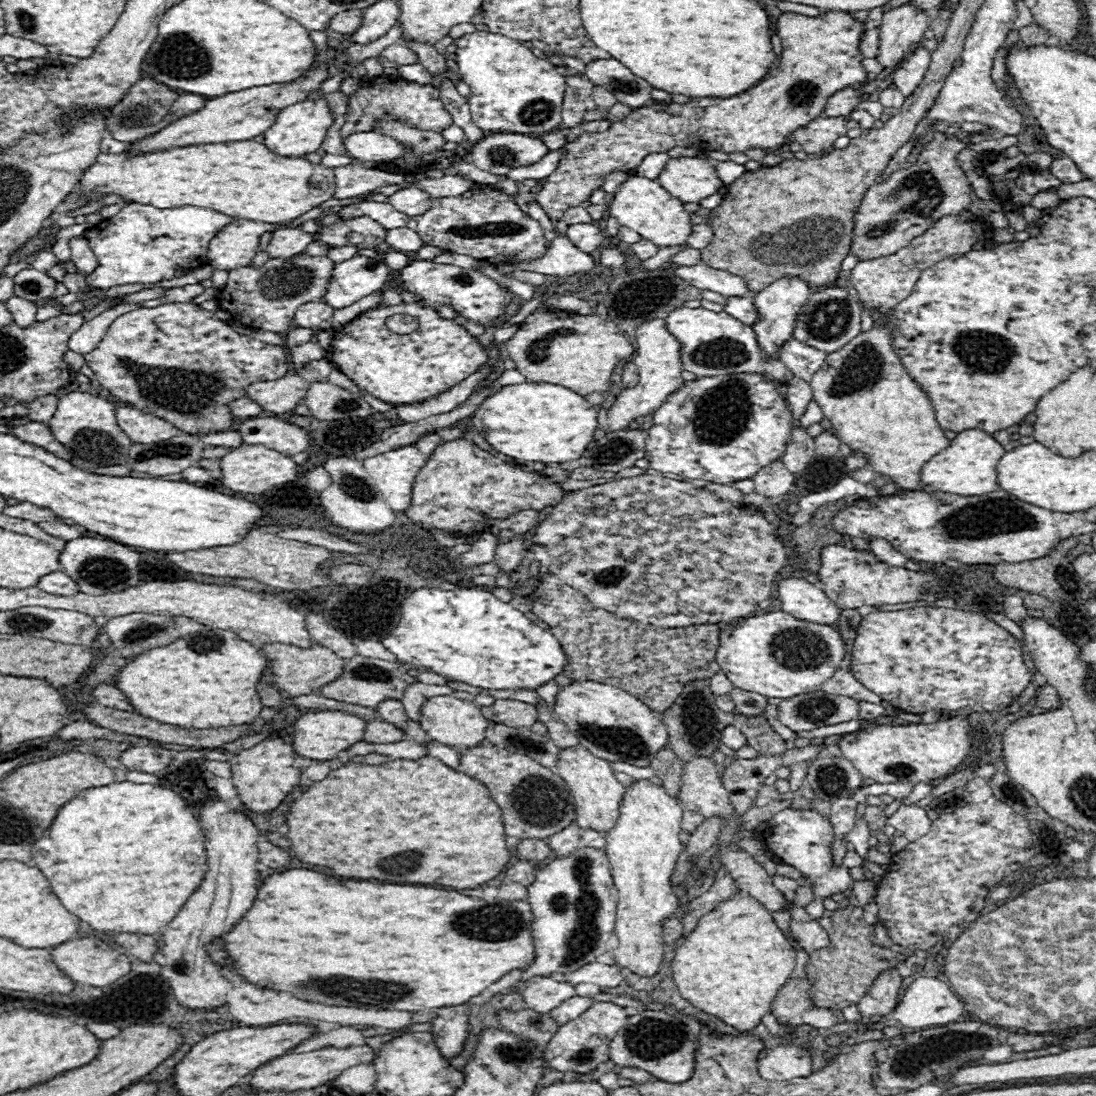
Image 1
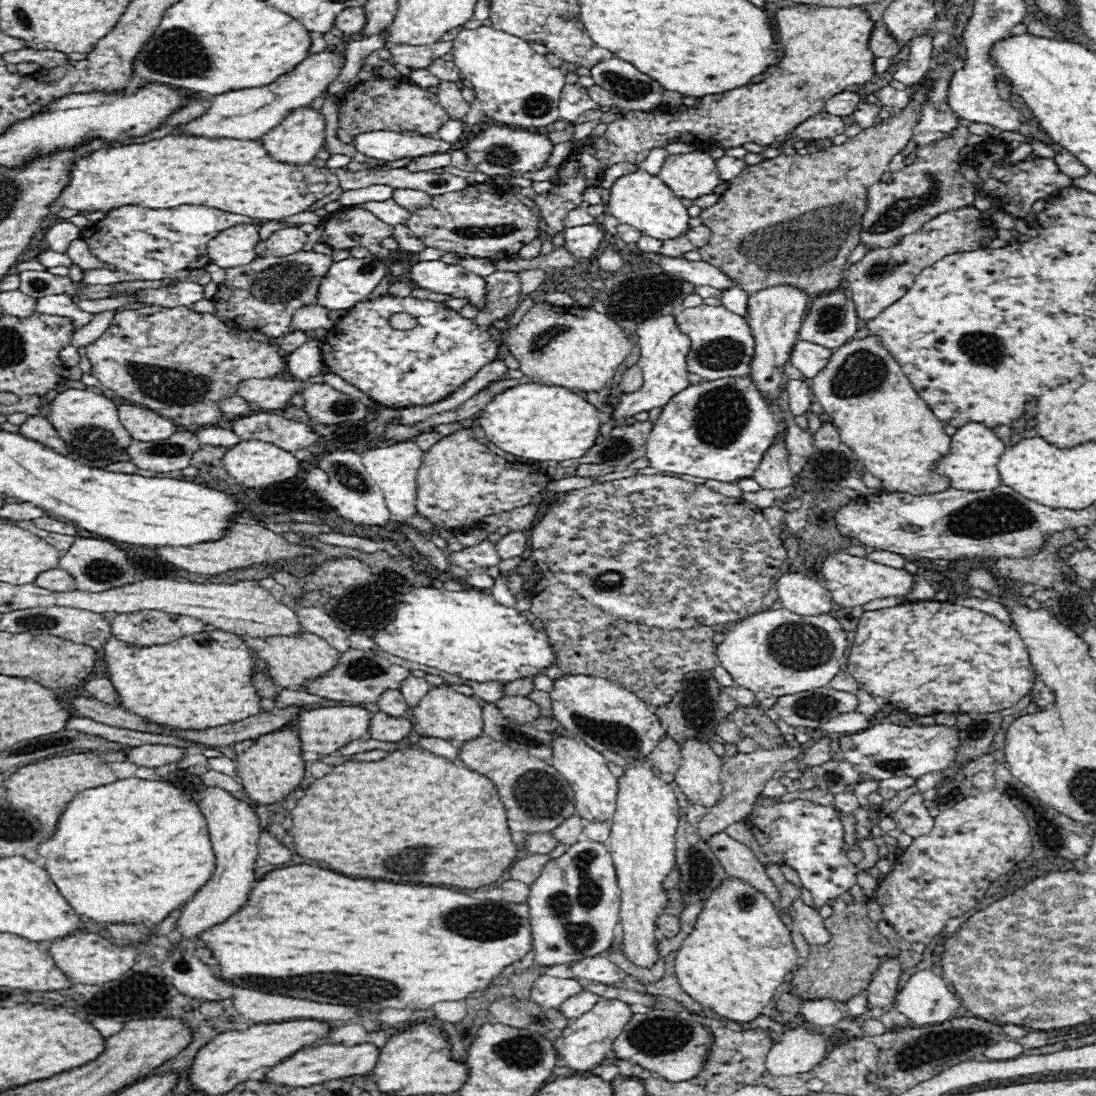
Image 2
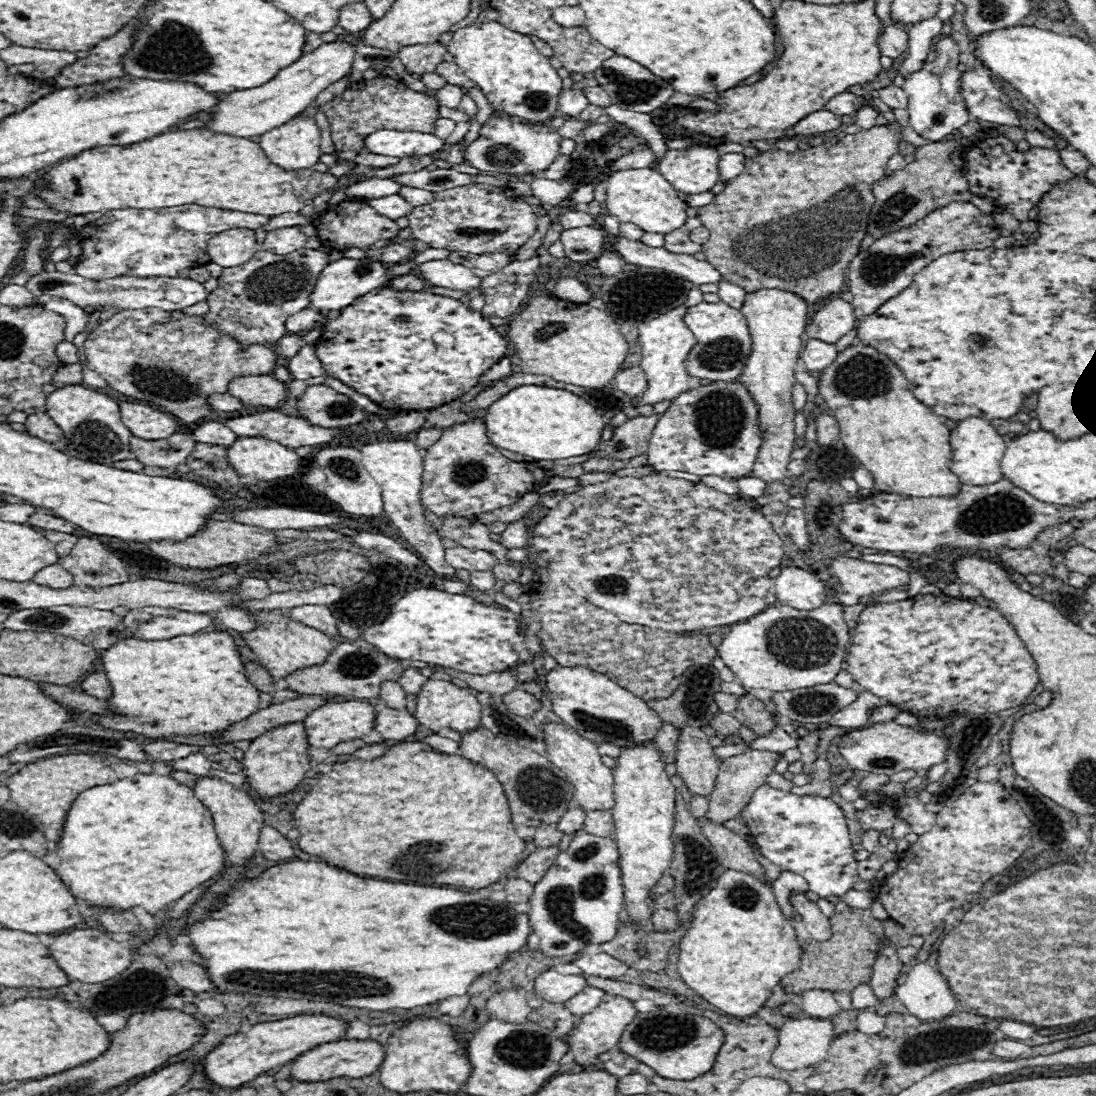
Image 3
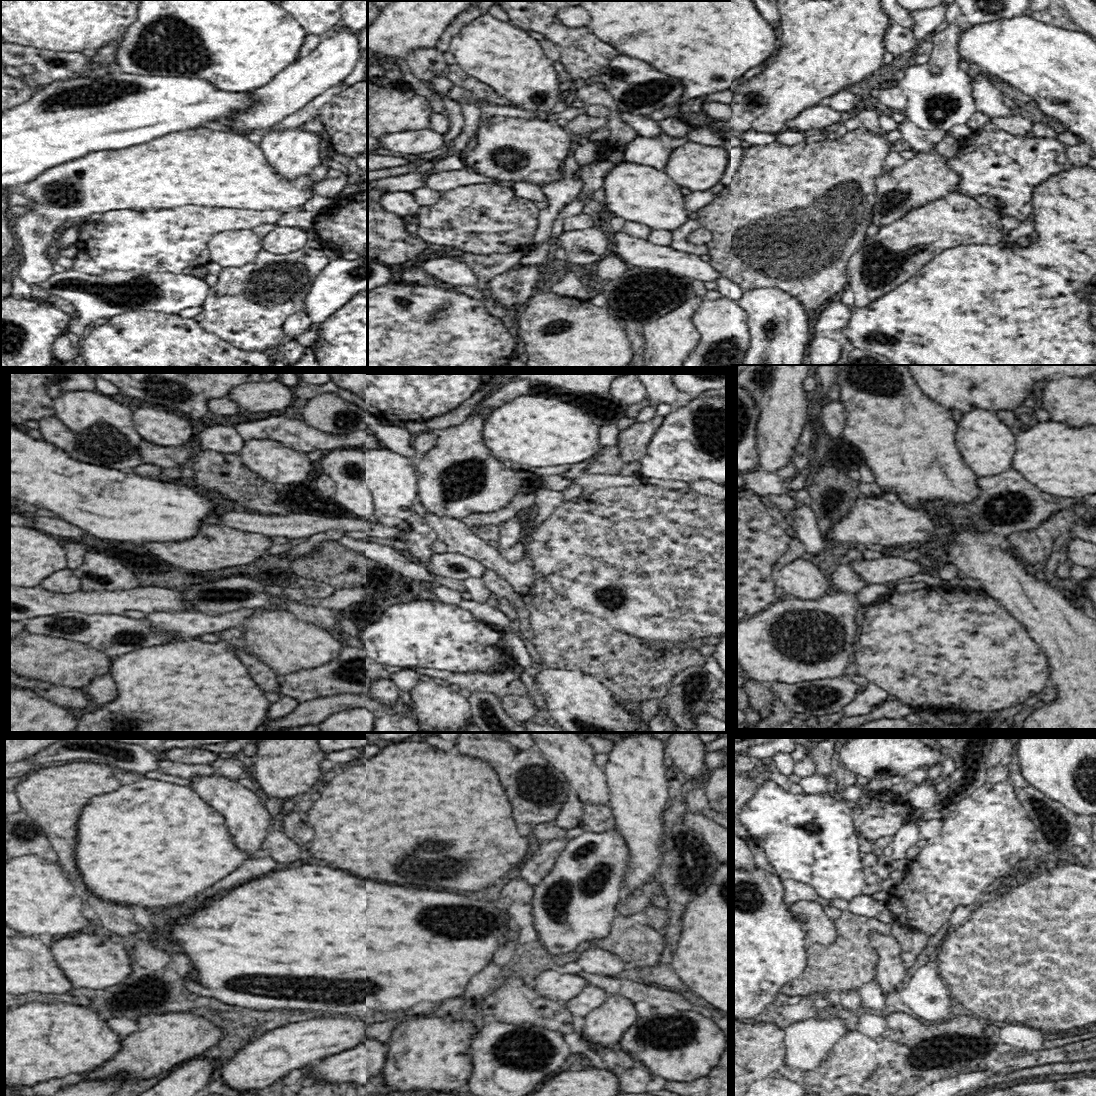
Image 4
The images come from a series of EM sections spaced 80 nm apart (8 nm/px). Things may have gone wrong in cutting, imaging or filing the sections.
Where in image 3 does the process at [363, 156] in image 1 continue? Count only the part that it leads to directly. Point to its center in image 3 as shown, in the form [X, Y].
[385, 143]

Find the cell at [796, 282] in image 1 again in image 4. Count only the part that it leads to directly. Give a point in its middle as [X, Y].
[779, 327]

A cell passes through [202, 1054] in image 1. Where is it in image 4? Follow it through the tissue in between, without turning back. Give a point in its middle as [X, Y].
[278, 1053]

